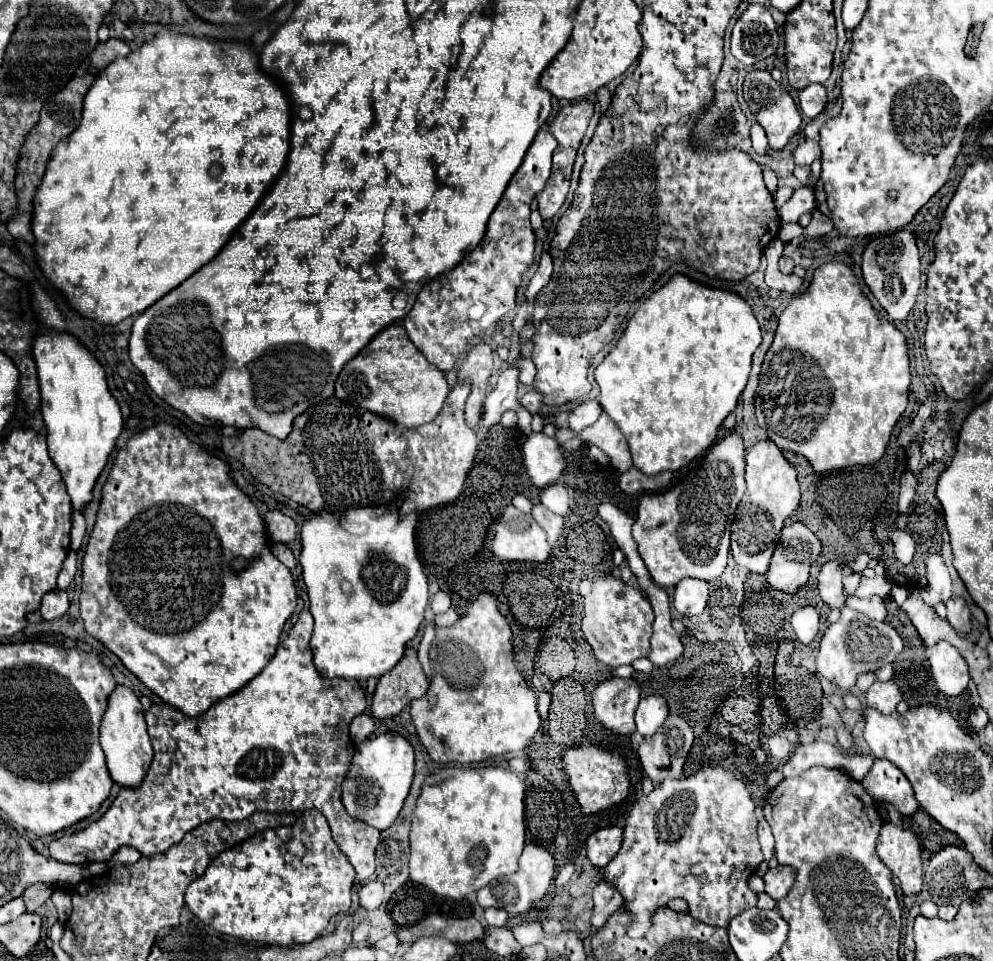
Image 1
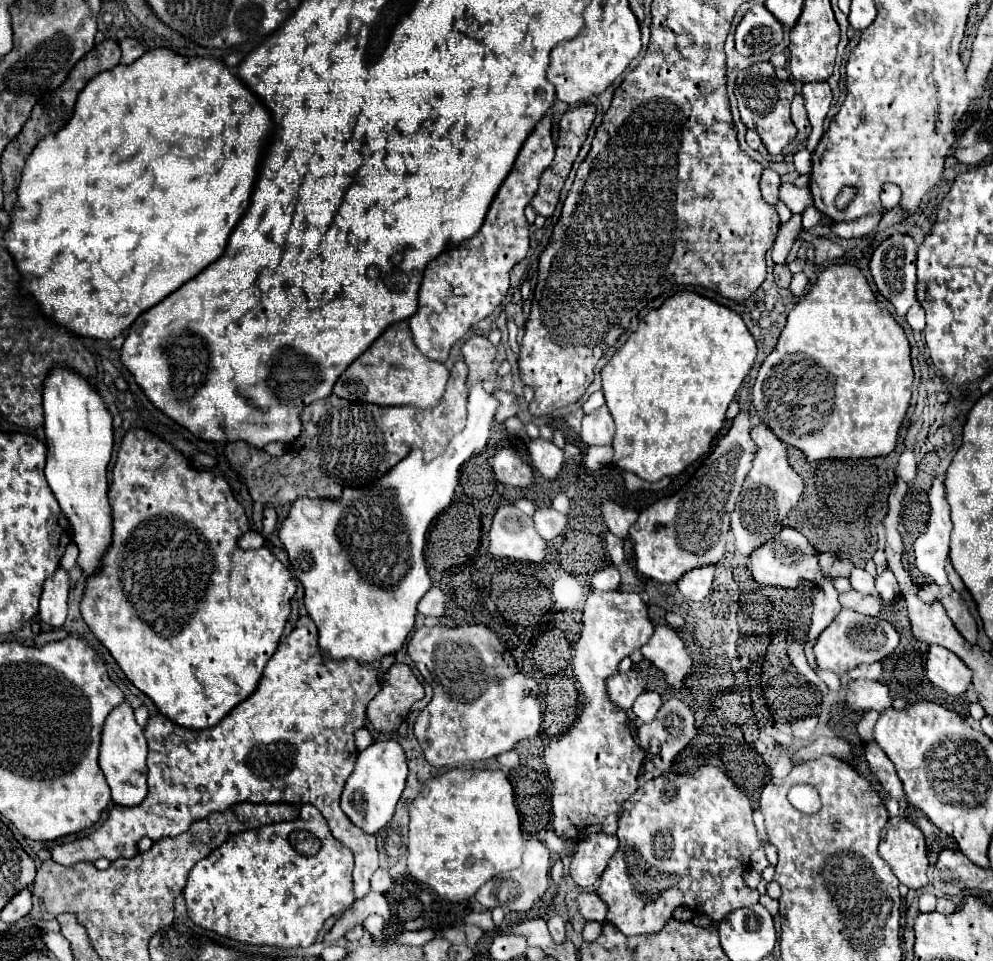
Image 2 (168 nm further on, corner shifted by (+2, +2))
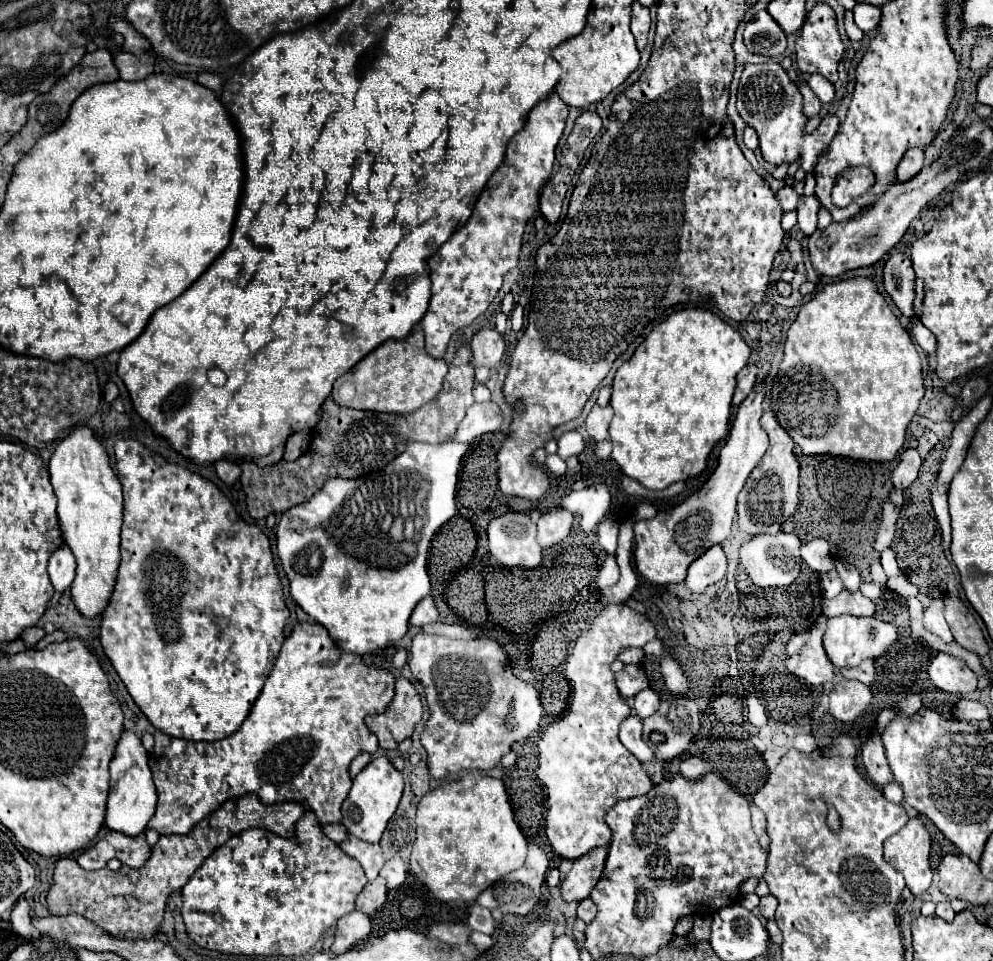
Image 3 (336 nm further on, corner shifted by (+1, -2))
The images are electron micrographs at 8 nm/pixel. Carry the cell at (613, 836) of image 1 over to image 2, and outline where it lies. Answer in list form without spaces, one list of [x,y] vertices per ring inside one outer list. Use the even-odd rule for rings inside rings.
[[[592,833],[586,839],[582,839],[578,843],[578,849],[572,857],[572,865],[570,865],[570,875],[574,877],[574,881],[584,887],[590,889],[594,887],[596,879],[600,879],[602,871],[606,869],[610,857],[616,853],[618,849],[618,837],[616,835],[608,835],[608,833]]]

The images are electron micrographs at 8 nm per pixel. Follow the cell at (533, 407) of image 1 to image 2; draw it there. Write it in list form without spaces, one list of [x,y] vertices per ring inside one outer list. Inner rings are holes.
[[[496,391],[494,393],[500,399],[500,407],[496,411],[496,421],[502,423],[508,417],[514,417],[518,413],[518,397],[514,393],[506,393],[506,391]]]

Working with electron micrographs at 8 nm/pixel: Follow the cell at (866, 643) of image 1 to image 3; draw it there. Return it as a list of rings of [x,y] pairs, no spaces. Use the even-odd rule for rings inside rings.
[[[839,615],[827,619],[827,631],[823,637],[825,651],[835,667],[855,667],[865,659],[877,659],[897,641],[897,629],[891,623],[879,621],[875,617],[853,617]]]

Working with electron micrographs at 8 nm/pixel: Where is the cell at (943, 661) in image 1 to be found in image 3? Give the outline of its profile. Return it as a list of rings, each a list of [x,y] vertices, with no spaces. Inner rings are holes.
[[[939,653],[929,665],[929,679],[947,693],[967,695],[977,689],[977,675],[965,665],[965,661]]]

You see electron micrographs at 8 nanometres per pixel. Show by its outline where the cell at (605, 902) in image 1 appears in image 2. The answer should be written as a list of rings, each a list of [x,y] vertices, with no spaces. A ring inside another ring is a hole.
[[[594,891],[578,895],[578,909],[586,921],[598,921],[598,923],[602,923],[608,913],[608,905]]]

